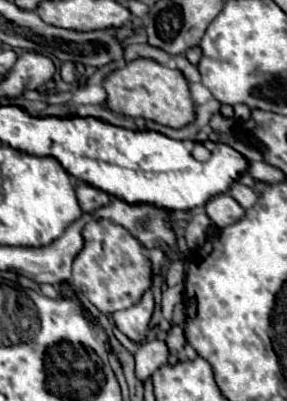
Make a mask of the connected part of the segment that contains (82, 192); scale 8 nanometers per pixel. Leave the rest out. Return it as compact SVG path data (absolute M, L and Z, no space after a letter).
M75 177L71 179L71 183L75 185L77 201L79 201L83 213L93 213L99 207L105 207L105 205L111 203L111 197L107 193L101 193L101 189L93 189L91 185L85 185L83 181L77 181Z

